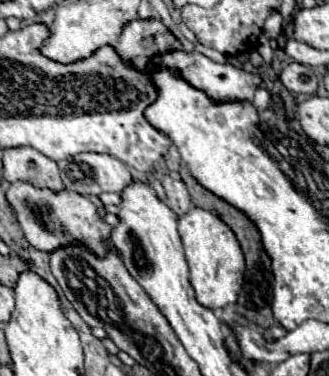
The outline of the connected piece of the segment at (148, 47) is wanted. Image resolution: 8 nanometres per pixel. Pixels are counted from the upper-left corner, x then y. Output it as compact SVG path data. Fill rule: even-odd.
M136 19L128 23L114 47L122 59L130 61L140 71L148 71L148 57L164 51L182 49L178 39L162 25L160 19Z

